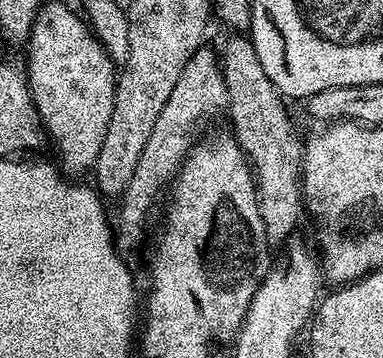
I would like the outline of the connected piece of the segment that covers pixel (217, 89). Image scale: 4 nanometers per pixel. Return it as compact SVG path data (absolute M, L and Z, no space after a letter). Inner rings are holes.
M205 44L195 50L194 56L186 62L182 75L178 76L178 81L174 86L173 92L170 92L170 99L163 105L162 112L158 114L158 120L154 122L153 131L150 132L150 139L147 140L143 148L142 156L139 157L138 164L135 166L134 174L130 178L130 184L121 194L120 218L116 223L116 233L114 236L114 245L116 254L123 258L125 262L132 264L138 254L137 249L141 246L146 234L147 218L152 210L162 189L164 191L173 181L176 174L179 173L181 163L187 157L188 151L194 144L192 139L192 130L198 117L214 116L225 113L229 107L229 92L225 86L225 78L221 68L221 59L219 53L210 48L211 45Z

